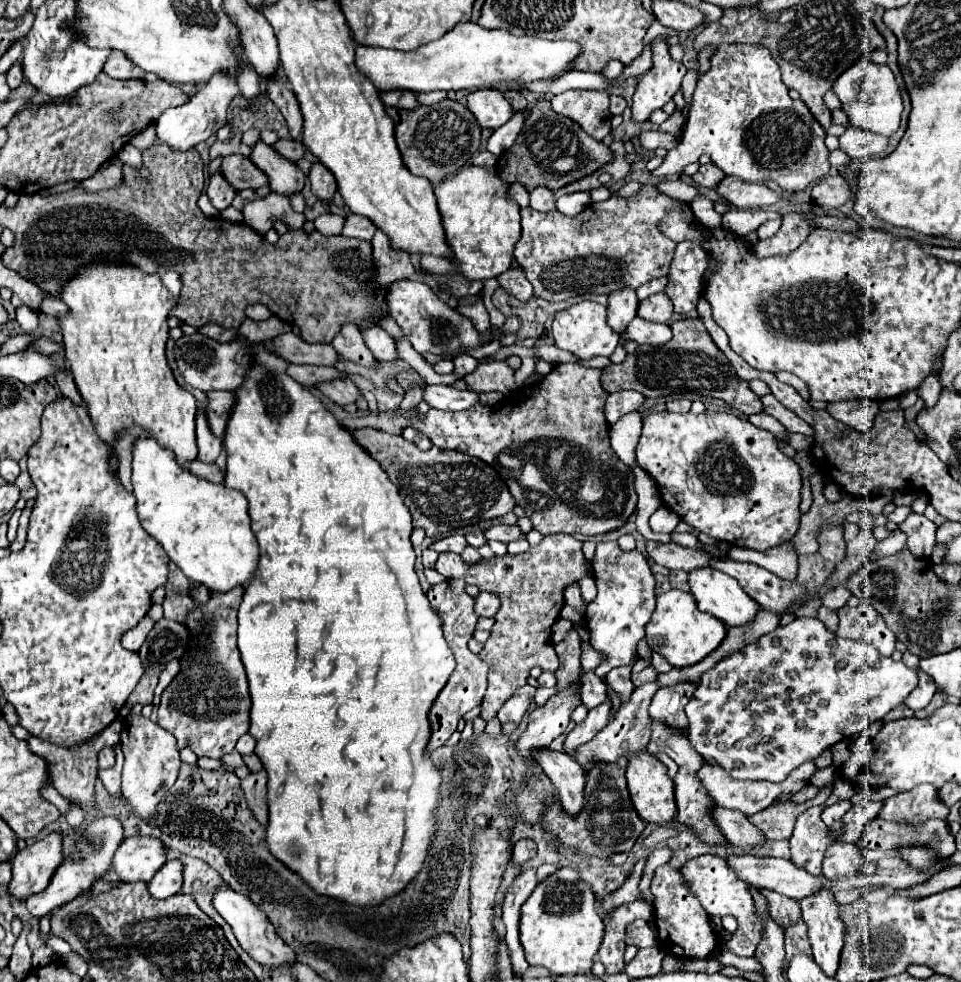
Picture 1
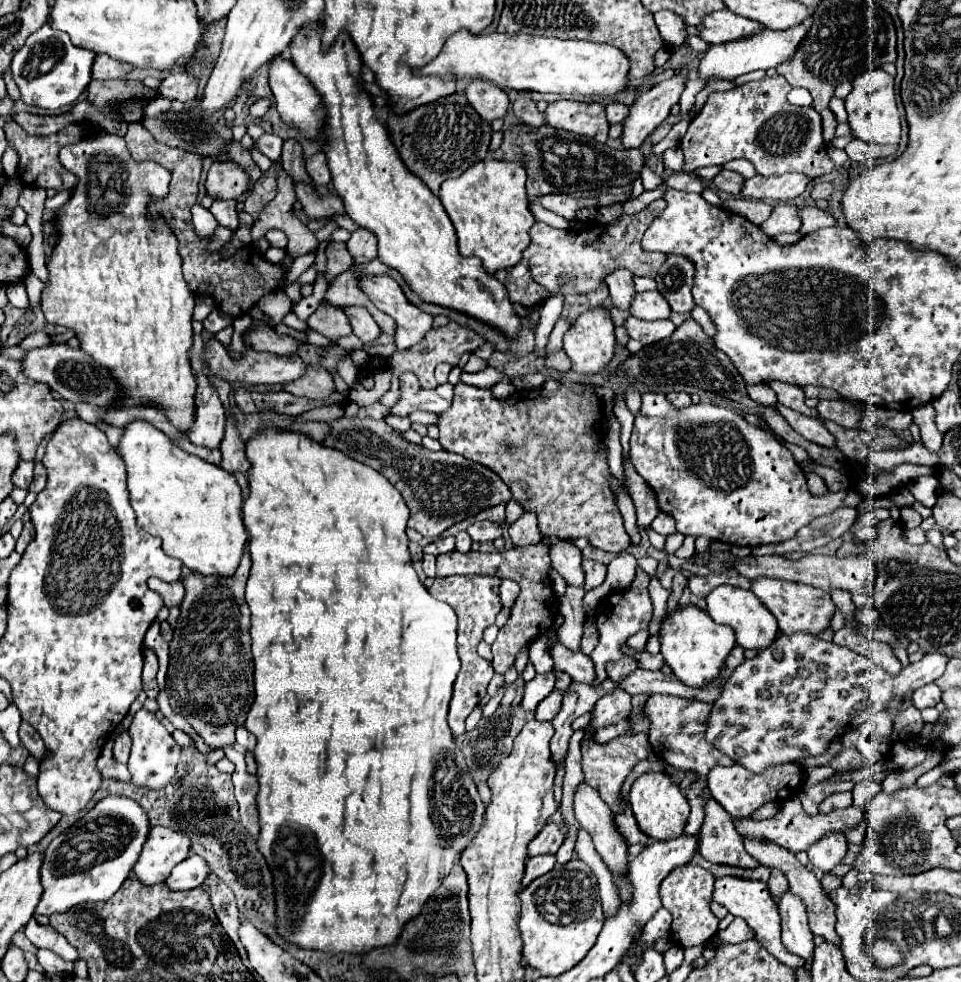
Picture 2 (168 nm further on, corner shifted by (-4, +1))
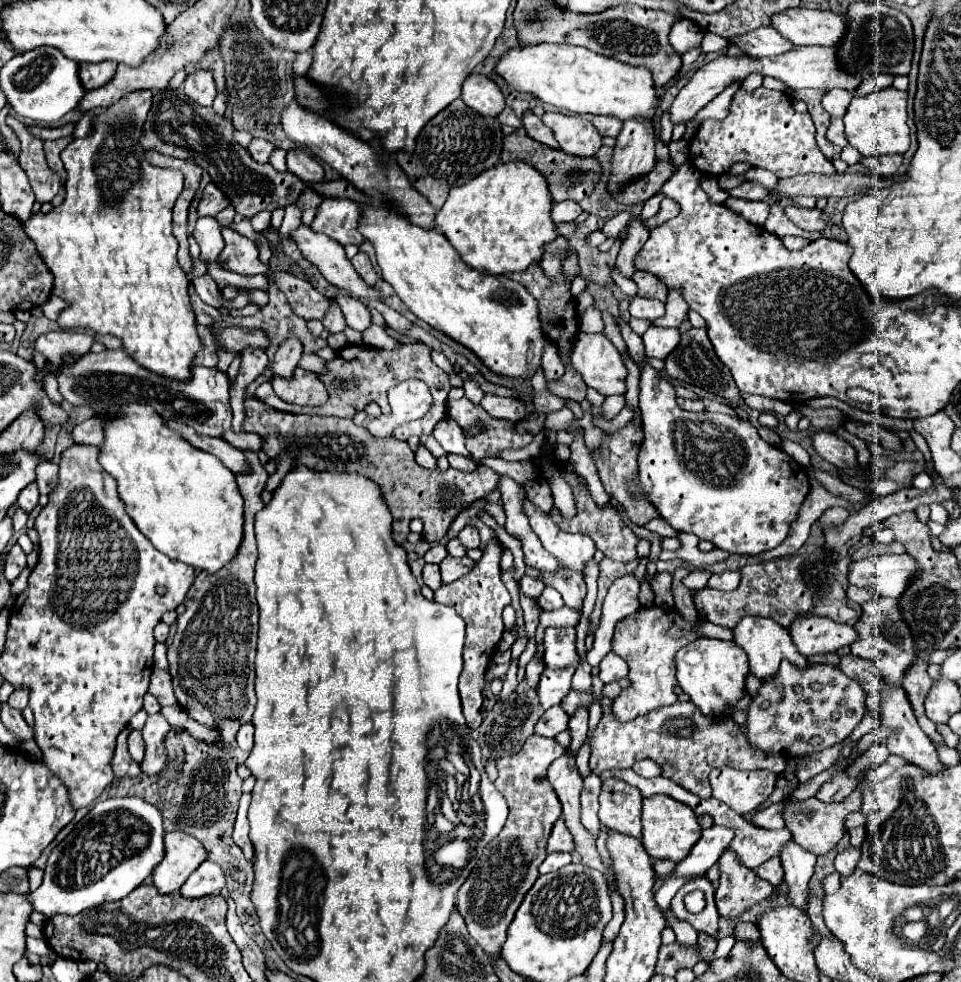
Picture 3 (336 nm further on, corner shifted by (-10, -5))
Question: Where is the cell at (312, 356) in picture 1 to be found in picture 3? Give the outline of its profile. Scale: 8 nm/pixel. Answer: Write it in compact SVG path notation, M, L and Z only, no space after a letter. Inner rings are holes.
M243 327L223 329L217 341L217 347L227 351L243 351L245 347L259 347L267 351L269 345L271 341L263 329L243 329Z

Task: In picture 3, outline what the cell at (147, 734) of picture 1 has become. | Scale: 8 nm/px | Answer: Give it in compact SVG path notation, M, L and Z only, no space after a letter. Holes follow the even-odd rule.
M161 713L149 715L149 721L143 727L145 741L145 759L141 761L141 771L145 775L157 775L167 767L167 749L165 737L171 731L171 725Z

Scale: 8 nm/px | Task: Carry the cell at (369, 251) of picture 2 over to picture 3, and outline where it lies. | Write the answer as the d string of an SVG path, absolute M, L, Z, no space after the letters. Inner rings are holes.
M359 251L353 259L351 259L351 263L353 263L353 267L355 267L355 271L369 283L369 285L375 285L377 283L377 271L375 271L375 267L373 267L373 263L371 263L371 259L369 259L369 255L367 253L363 253L363 251Z

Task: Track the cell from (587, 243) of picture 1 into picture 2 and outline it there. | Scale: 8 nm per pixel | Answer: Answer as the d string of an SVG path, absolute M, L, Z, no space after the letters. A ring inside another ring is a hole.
M657 199L641 213L637 213L633 217L625 215L613 225L599 225L595 221L589 221L587 231L581 229L579 233L575 233L573 229L561 231L561 229L549 227L545 223L535 223L531 229L531 243L523 251L523 257L529 261L531 277L539 285L547 287L547 291L551 291L551 295L591 293L603 283L609 269L615 269L615 267L627 267L637 277L655 279L663 259L667 259L667 257L651 255L651 253L643 251L641 237L647 231L647 227L651 225L651 221L655 217L659 217L659 213L663 213L663 209L665 209L665 201Z

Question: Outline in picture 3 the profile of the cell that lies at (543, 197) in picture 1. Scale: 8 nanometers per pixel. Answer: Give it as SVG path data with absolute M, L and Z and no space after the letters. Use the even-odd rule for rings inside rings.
M561 201L551 207L551 219L553 223L563 223L563 221L575 221L581 215L581 207L575 201Z

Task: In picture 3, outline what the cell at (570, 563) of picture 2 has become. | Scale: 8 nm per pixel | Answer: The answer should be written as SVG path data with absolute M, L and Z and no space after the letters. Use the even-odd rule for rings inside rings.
M525 501L523 507L529 517L531 529L541 539L545 551L555 555L565 569L579 569L583 573L587 567L587 561L593 559L593 553L595 553L593 539L589 539L589 535L581 535L581 533L573 535L573 533L561 531L549 519L549 515L535 509L531 501Z

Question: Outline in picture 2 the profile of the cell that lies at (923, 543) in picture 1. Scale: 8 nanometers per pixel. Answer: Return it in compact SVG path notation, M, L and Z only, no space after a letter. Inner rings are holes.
M903 505L903 507L901 507L901 523L903 523L905 529L909 529L909 527L919 527L921 521L923 521L923 517L921 517L911 505Z

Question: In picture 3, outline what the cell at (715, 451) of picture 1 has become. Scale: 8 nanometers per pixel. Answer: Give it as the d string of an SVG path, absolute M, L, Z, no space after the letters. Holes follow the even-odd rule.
M643 361L643 373L641 373L641 393L639 393L639 407L641 407L641 413L643 413L643 443L641 443L641 449L639 449L639 489L649 497L649 501L655 505L655 509L659 511L659 515L675 529L675 531L683 531L683 533L693 533L697 535L699 539L707 539L711 541L715 547L719 549L725 549L729 553L739 553L739 555L757 555L757 553L763 553L763 551L769 551L777 545L781 545L789 533L791 533L791 525L795 523L797 515L799 515L799 509L803 507L807 495L809 495L809 489L811 489L811 483L809 483L809 475L807 475L807 469L803 465L799 465L791 455L787 455L783 449L779 447L773 447L769 445L767 441L763 441L757 433L757 429L747 423L747 421L741 421L739 417L731 417L731 415L723 415L723 413L709 413L709 411L701 411L701 413L689 413L689 411L683 411L677 401L675 401L675 389L669 381L665 381L661 377L659 371L655 371L653 367L649 367L645 361Z

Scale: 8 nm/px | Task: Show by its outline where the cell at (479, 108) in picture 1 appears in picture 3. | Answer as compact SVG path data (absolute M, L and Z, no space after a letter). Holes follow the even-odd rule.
M469 75L463 83L461 99L485 117L497 117L505 109L505 97L493 79L485 75Z

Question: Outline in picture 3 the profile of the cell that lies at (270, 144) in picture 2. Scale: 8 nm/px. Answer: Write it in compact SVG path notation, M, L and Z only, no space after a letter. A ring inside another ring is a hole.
M253 139L247 149L249 149L249 153L251 153L251 157L253 157L255 161L267 163L269 157L271 157L271 153L273 153L277 147L275 147L273 143L265 141L265 139Z

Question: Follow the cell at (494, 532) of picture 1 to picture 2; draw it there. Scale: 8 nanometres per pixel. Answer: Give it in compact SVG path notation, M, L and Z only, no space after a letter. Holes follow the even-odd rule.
M479 521L479 523L471 523L467 527L467 533L473 541L493 541L501 537L501 527L493 521Z

